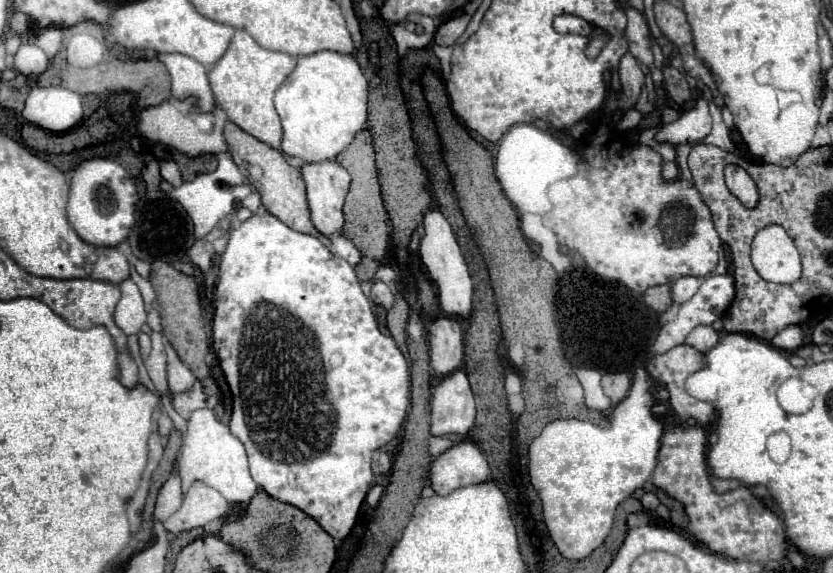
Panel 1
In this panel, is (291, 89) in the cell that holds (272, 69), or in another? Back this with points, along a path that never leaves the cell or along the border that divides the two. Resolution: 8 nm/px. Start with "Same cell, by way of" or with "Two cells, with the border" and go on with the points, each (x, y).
Two cells, with the border (281, 149), (283, 128), (273, 99), (278, 88), (294, 71), (296, 58), (292, 58), (292, 56)

